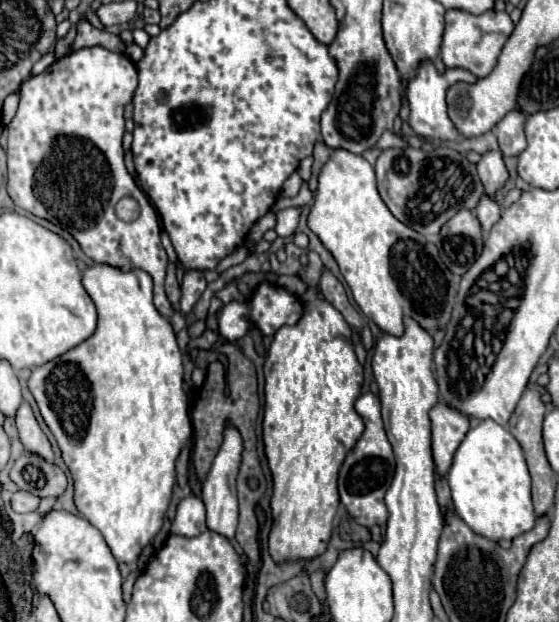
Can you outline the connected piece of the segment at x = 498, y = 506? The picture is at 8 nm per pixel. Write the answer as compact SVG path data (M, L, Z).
M481 420L463 438L447 472L447 482L461 520L477 534L489 540L513 540L535 526L531 504L531 476L519 442L507 428L493 420Z

